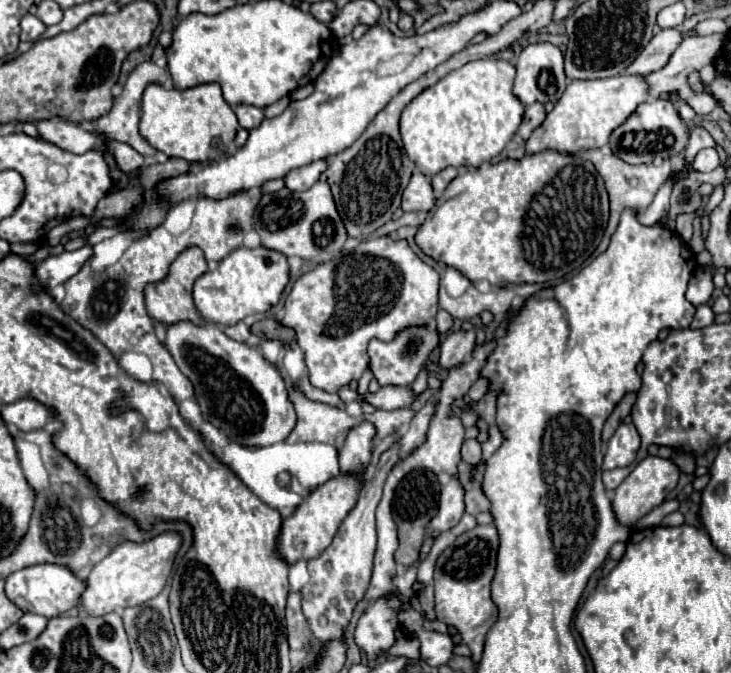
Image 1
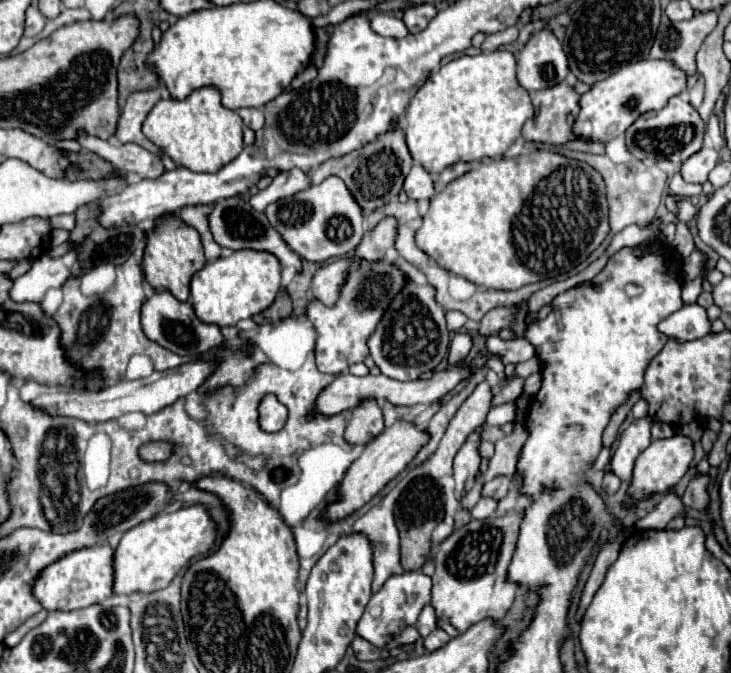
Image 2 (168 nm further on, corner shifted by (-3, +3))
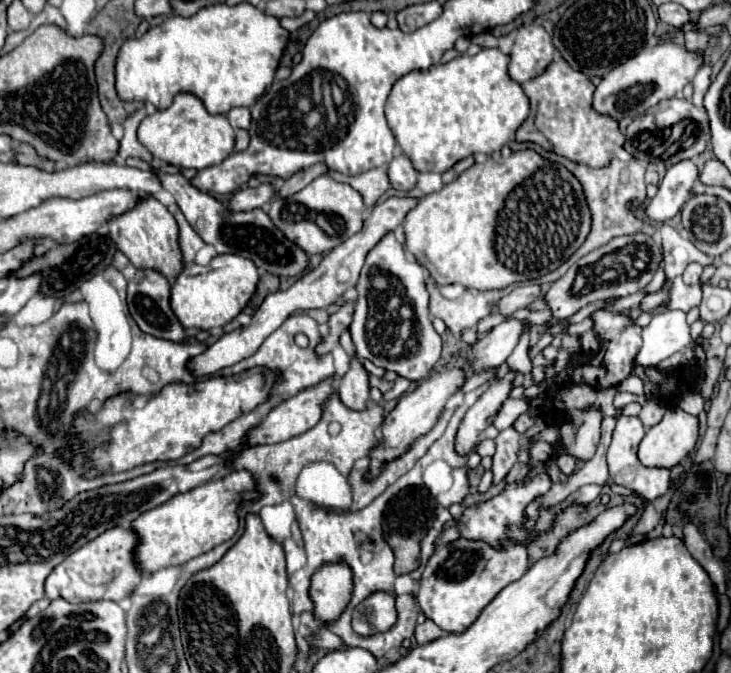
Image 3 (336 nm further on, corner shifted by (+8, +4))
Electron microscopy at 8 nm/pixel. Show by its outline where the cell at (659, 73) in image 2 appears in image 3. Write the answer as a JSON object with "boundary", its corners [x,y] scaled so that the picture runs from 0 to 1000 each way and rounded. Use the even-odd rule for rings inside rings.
{"boundary":[[[923,62],[882,71],[877,80],[860,86],[855,95],[847,95],[830,113],[822,116],[811,140],[811,163],[825,172],[836,172],[844,181],[852,175],[869,175],[899,158],[904,149],[921,146],[926,137],[932,137],[934,128],[948,119],[959,95],[959,80],[943,77]]]}

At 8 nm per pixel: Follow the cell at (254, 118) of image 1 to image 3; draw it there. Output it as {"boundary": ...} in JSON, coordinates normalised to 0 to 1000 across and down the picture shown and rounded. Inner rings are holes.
{"boundary":[[[319,160],[319,163],[313,163],[311,175],[313,175],[313,181],[316,181],[319,190],[335,190],[335,193],[341,193],[343,166],[338,160]]]}

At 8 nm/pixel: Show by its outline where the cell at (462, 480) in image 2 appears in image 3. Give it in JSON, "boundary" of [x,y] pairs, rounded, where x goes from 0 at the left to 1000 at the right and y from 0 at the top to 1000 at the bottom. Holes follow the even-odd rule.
{"boundary":[[[694,556],[683,568],[674,565],[669,579],[639,609],[622,648],[622,672],[628,678],[639,678],[647,672],[655,645],[674,627],[674,618],[683,609],[685,597],[694,591],[699,574],[702,574],[702,556]]]}

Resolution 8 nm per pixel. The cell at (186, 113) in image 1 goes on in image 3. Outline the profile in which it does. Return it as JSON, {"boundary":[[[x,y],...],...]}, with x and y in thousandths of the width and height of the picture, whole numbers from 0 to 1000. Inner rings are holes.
{"boundary":[[[259,137],[242,140],[231,160],[198,172],[196,181],[190,184],[187,205],[212,235],[245,250],[267,250],[267,253],[302,244],[319,226],[321,214],[321,196],[313,187],[311,172],[286,169],[280,155],[267,140]]]}

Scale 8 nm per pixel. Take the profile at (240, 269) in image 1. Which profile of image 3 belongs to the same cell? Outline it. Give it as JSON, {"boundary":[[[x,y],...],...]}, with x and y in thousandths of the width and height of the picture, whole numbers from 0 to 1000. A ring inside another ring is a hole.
{"boundary":[[[302,377],[294,380],[286,395],[261,392],[250,398],[234,428],[234,455],[253,487],[302,487],[338,455],[349,437],[352,422],[354,404],[341,383],[330,383],[327,377]]]}

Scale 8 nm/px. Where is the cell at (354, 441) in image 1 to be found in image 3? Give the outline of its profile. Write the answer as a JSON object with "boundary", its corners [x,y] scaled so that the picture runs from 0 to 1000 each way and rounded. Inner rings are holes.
{"boundary":[[[483,532],[475,556],[464,562],[461,585],[480,609],[499,609],[505,597],[505,556],[497,550],[491,532]]]}

